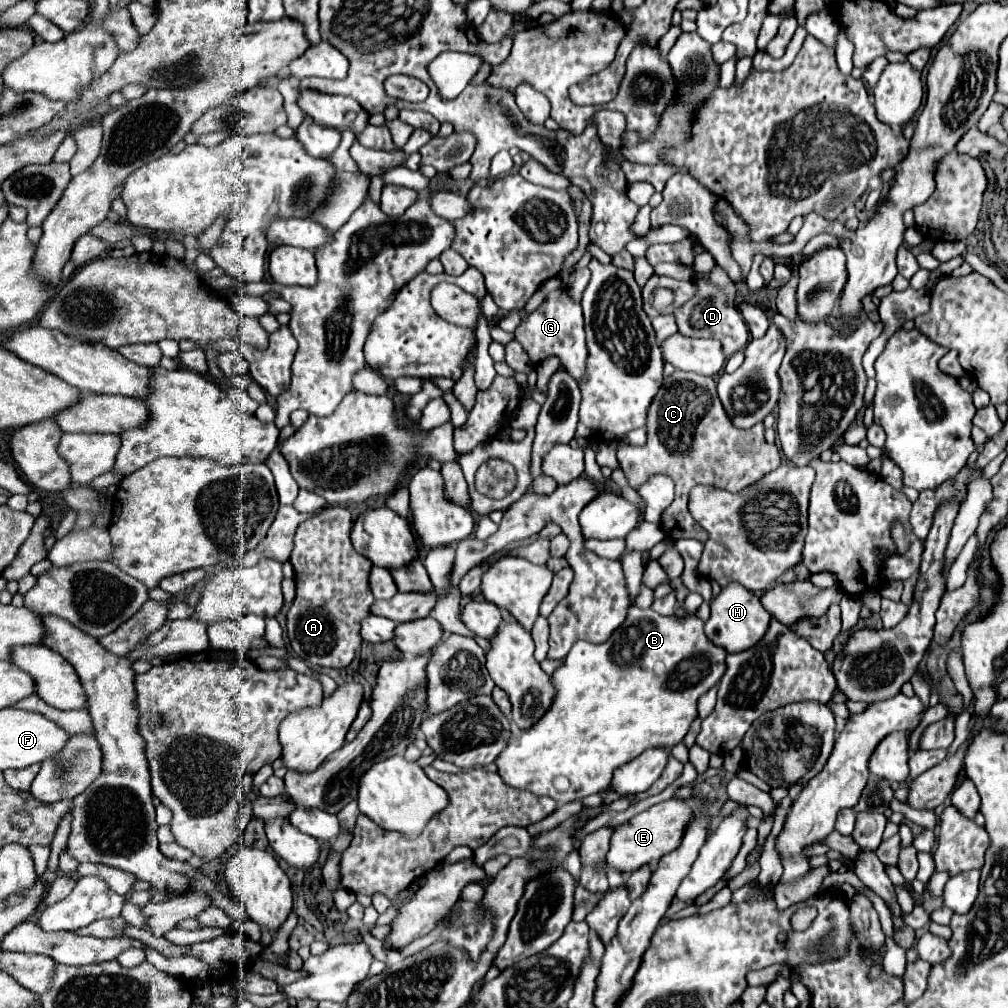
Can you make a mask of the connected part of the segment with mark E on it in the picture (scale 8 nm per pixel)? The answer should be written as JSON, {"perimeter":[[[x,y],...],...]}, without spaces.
{"perimeter":[[[671,798],[667,802],[655,804],[649,810],[633,816],[629,822],[615,826],[609,852],[605,854],[607,868],[615,868],[621,874],[631,874],[643,864],[657,862],[663,854],[679,846],[679,838],[683,838],[683,830],[687,826],[687,820],[691,818],[693,818],[693,810],[683,800]]]}

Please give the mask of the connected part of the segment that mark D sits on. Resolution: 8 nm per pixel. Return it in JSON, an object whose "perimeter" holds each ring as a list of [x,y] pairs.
{"perimeter":[[[715,266],[709,274],[705,274],[697,282],[697,288],[699,288],[699,294],[691,302],[687,302],[679,310],[675,310],[679,334],[689,336],[689,338],[717,338],[723,342],[723,352],[727,354],[727,358],[733,356],[735,352],[743,350],[749,342],[749,328],[733,304],[735,286],[733,286],[731,278],[727,278],[727,274],[719,266]]]}

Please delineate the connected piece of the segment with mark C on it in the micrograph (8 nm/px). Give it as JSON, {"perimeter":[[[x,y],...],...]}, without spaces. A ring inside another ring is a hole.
{"perimeter":[[[675,370],[663,380],[663,386],[647,410],[647,442],[643,446],[619,442],[617,460],[629,486],[635,490],[655,474],[669,476],[677,492],[671,506],[661,514],[663,532],[673,540],[695,538],[707,542],[709,534],[703,532],[687,508],[691,488],[705,484],[727,492],[739,492],[775,470],[781,464],[781,456],[775,444],[765,442],[763,432],[763,424],[735,430],[735,426],[727,422],[727,414],[717,398],[715,378]]]}

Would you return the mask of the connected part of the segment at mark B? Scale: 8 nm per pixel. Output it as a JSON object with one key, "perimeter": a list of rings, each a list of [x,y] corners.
{"perimeter":[[[633,604],[625,624],[603,644],[575,642],[563,664],[551,674],[555,696],[547,714],[531,728],[521,730],[495,760],[497,774],[507,786],[539,797],[548,796],[562,806],[605,790],[611,784],[613,772],[631,762],[635,754],[647,750],[647,746],[673,748],[683,740],[697,716],[697,698],[725,674],[727,652],[713,646],[703,634],[703,622],[695,616],[679,622],[675,616],[663,618],[651,608],[641,610]]]}

